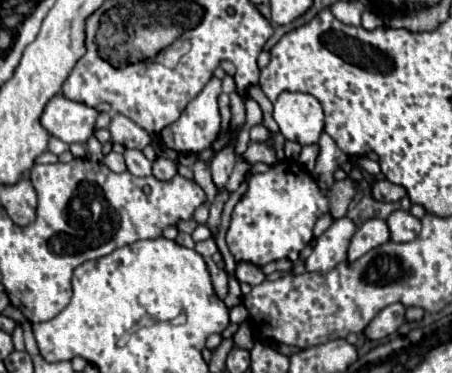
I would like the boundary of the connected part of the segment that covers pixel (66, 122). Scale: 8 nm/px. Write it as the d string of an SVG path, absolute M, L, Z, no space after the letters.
M59 93L47 103L41 115L41 123L53 137L69 145L71 143L83 145L95 131L97 115L99 115L97 109L85 103L69 101L65 95Z

